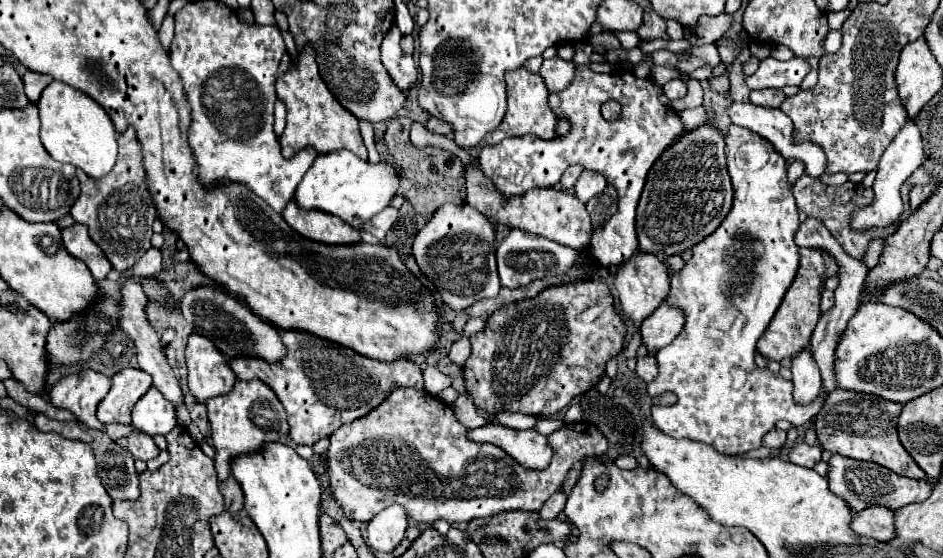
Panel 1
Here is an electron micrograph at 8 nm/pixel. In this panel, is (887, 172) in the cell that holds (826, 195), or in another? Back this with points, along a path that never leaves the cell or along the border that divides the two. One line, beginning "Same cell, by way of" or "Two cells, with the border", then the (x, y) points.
Two cells, with the border (872, 188), (874, 201), (872, 201), (871, 205), (855, 212), (855, 215), (852, 217), (853, 228)

